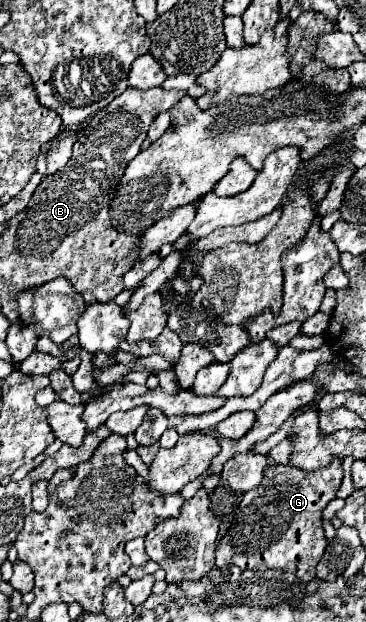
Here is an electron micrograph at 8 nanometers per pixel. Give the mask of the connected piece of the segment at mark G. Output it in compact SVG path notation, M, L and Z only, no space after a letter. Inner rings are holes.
M334 457L318 471L300 471L292 465L272 465L264 471L258 487L244 493L236 519L226 535L216 543L214 565L236 565L240 569L266 571L284 569L288 563L296 565L296 577L304 583L316 577L316 563L326 549L322 531L322 509L336 497L342 483L342 465Z

